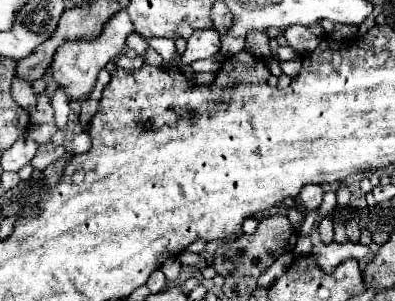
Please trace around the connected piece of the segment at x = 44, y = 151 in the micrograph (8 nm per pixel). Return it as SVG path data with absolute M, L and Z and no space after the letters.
M45 143L45 145L39 145L39 151L37 151L37 155L33 157L31 165L41 171L41 169L49 167L51 163L59 161L63 155L65 155L65 149L63 149L63 147L57 147L57 145L53 145L53 143Z

